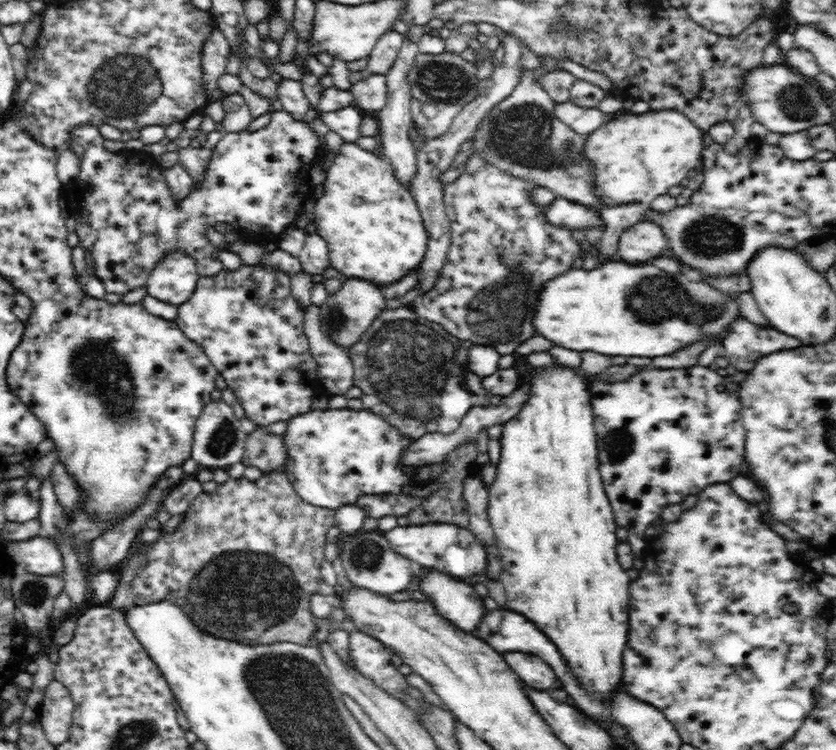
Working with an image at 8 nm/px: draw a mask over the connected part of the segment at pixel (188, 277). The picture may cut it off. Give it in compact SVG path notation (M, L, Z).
M173 251L150 273L145 287L148 295L179 305L190 298L198 277L194 259L184 255L184 252Z

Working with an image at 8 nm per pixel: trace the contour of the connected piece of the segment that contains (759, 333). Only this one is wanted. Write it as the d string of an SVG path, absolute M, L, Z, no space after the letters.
M736 317L722 340L721 354L734 370L750 372L760 357L780 349L802 346L802 341L774 328L752 324L744 317Z

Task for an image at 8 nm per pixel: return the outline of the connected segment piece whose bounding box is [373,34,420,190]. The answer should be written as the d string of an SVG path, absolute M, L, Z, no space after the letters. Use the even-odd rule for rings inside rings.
M406 37L400 47L398 56L394 61L392 68L385 74L387 80L388 98L384 108L374 112L373 116L379 124L378 138L384 147L384 153L388 155L388 160L395 170L397 179L404 186L404 189L410 190L412 187L412 178L416 174L417 150L412 145L412 140L408 137L408 130L414 128L411 117L411 94L410 85L408 85L408 72L414 64L414 60L419 55L418 45Z

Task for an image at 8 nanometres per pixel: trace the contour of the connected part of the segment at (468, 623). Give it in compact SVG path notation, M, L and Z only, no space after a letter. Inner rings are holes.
M431 569L416 577L420 581L418 588L440 615L467 633L476 631L487 608L473 586Z

